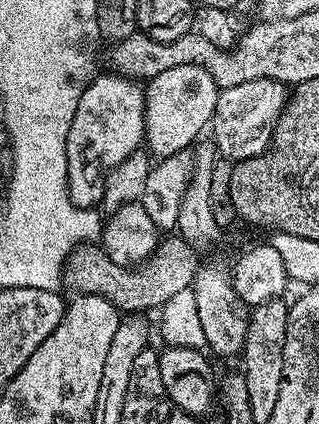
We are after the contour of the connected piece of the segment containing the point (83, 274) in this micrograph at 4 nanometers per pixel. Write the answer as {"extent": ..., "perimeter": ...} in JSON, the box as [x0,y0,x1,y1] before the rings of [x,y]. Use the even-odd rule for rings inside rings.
{"extent":[63,237,201,313],"perimeter":[[[167,237],[156,247],[155,252],[137,267],[122,267],[121,265],[113,265],[113,261],[109,261],[107,252],[99,245],[84,245],[75,248],[71,252],[67,262],[63,264],[63,282],[64,288],[68,287],[71,293],[75,295],[100,295],[105,297],[113,304],[121,313],[148,313],[161,309],[165,305],[165,301],[169,301],[169,297],[188,290],[191,282],[195,280],[195,273],[201,262],[200,256],[195,256],[196,248],[188,243],[182,237]]]}

